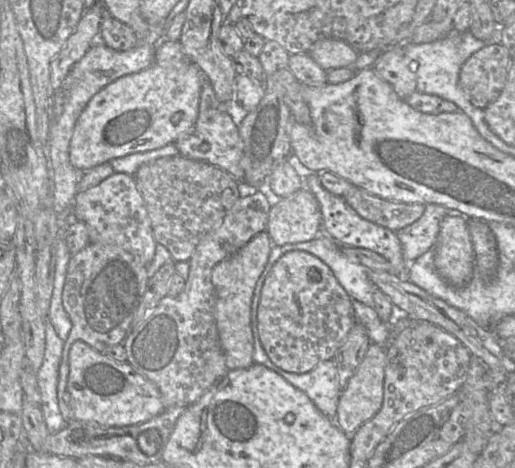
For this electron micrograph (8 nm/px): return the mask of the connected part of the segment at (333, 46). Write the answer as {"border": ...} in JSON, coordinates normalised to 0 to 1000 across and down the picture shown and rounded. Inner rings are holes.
{"border":[[[625,83],[600,109],[600,120],[631,152],[680,145],[695,126],[697,111],[658,83]]]}

